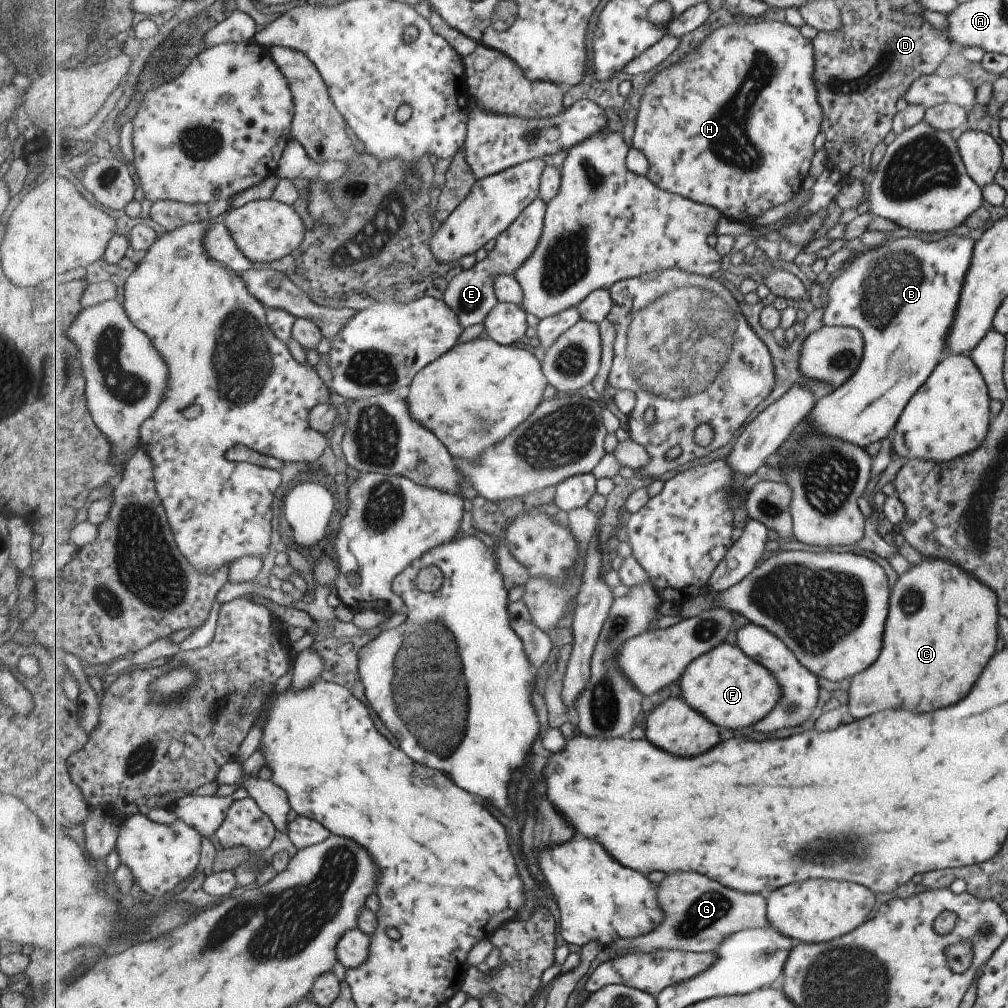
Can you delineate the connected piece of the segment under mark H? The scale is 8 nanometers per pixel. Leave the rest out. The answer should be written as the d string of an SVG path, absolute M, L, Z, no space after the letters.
M740 19L734 24L726 24L709 34L702 42L681 57L675 64L664 68L651 78L651 82L644 88L637 111L636 129L632 142L634 148L645 154L649 162L648 178L651 178L662 190L669 190L673 194L681 194L695 202L717 208L724 216L743 223L749 223L761 216L765 210L785 204L795 194L801 191L803 180L809 175L813 163L813 138L821 123L821 108L817 104L817 89L813 86L813 70L815 69L815 55L813 42L801 34L799 28L787 23L773 22L768 19L756 19L751 24L748 19Z

